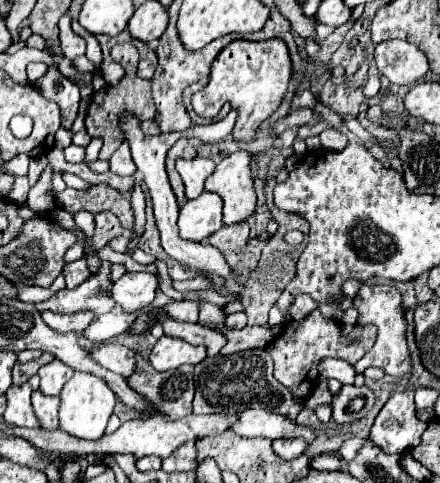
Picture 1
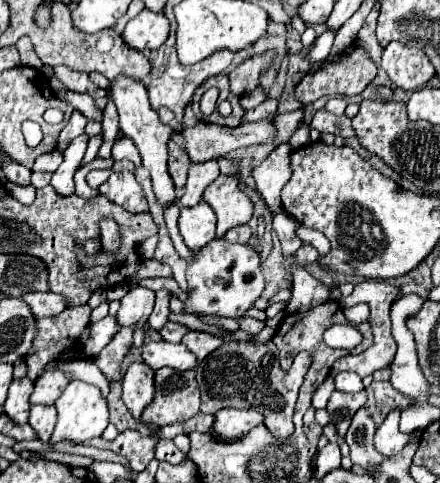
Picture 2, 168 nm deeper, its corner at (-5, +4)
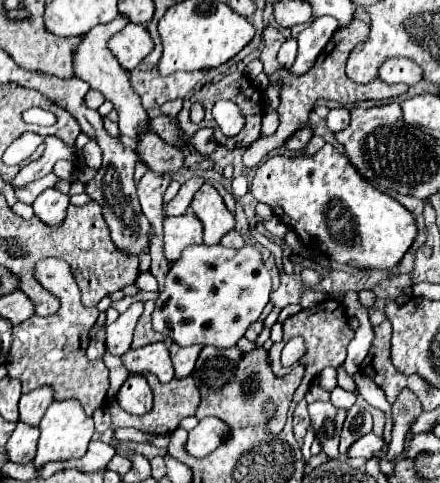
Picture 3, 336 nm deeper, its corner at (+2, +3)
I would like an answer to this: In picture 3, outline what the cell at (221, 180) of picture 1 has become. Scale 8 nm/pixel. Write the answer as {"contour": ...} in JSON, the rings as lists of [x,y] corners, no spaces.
{"contour":[[[205,183],[195,193],[191,209],[199,217],[199,221],[203,223],[203,241],[205,241],[205,245],[219,243],[219,239],[235,227],[233,213],[225,207],[219,191],[209,183]]]}

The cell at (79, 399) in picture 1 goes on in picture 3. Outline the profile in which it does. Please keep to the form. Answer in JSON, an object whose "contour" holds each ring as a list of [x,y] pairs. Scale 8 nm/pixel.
{"contour":[[[63,399],[63,401],[53,401],[41,423],[41,437],[39,437],[39,445],[37,445],[37,455],[35,455],[35,465],[41,467],[47,461],[67,461],[67,459],[75,459],[75,457],[83,457],[87,451],[87,443],[95,433],[93,427],[93,419],[85,413],[85,409],[81,407],[79,401],[75,399]]]}

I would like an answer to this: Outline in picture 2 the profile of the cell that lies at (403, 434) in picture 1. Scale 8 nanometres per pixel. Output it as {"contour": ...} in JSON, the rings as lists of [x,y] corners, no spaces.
{"contour":[[[392,410],[384,420],[384,424],[374,434],[374,448],[382,456],[394,456],[410,442],[410,434],[402,434],[398,430],[398,420],[400,420],[400,410]]]}

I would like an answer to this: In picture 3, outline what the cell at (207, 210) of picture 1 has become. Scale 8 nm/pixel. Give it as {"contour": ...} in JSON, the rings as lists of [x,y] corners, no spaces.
{"contour":[[[185,213],[179,217],[165,217],[165,255],[169,261],[177,261],[185,247],[193,243],[203,243],[203,227],[195,213]]]}

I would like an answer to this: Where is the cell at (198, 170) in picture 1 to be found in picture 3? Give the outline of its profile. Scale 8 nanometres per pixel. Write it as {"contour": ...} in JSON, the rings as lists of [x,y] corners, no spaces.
{"contour":[[[191,177],[187,183],[183,183],[179,193],[165,205],[165,215],[183,215],[183,213],[187,213],[191,201],[193,201],[193,195],[199,191],[199,187],[203,183],[205,183],[203,177]]]}

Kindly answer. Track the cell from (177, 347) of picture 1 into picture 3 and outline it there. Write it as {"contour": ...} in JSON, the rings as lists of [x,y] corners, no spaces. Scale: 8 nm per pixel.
{"contour":[[[165,341],[151,343],[139,349],[129,349],[129,353],[123,355],[123,363],[131,373],[155,373],[161,383],[167,383],[175,377],[175,369]]]}

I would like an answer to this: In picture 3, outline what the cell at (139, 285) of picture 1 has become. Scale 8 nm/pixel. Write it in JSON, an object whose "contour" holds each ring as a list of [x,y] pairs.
{"contour":[[[135,301],[125,313],[119,315],[119,319],[111,325],[107,325],[107,349],[115,355],[123,355],[129,351],[133,341],[133,329],[137,325],[137,319],[143,313],[143,301]]]}

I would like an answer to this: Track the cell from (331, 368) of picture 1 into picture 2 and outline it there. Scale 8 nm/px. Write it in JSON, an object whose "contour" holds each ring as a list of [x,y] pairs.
{"contour":[[[340,372],[336,374],[336,390],[340,392],[348,392],[348,394],[356,394],[362,392],[362,378],[356,372]]]}

